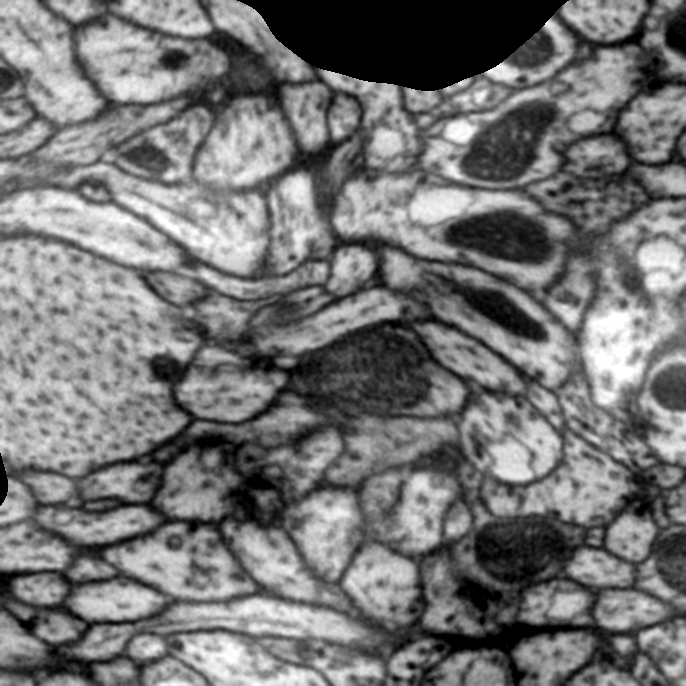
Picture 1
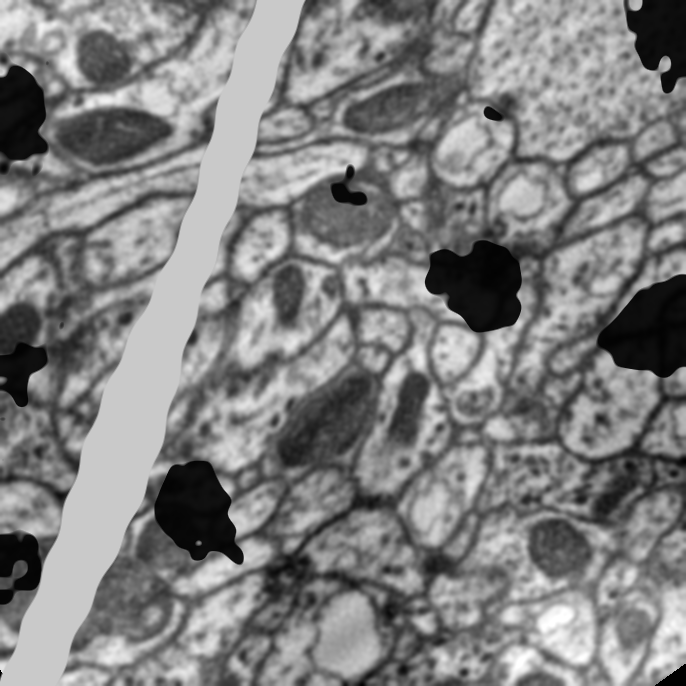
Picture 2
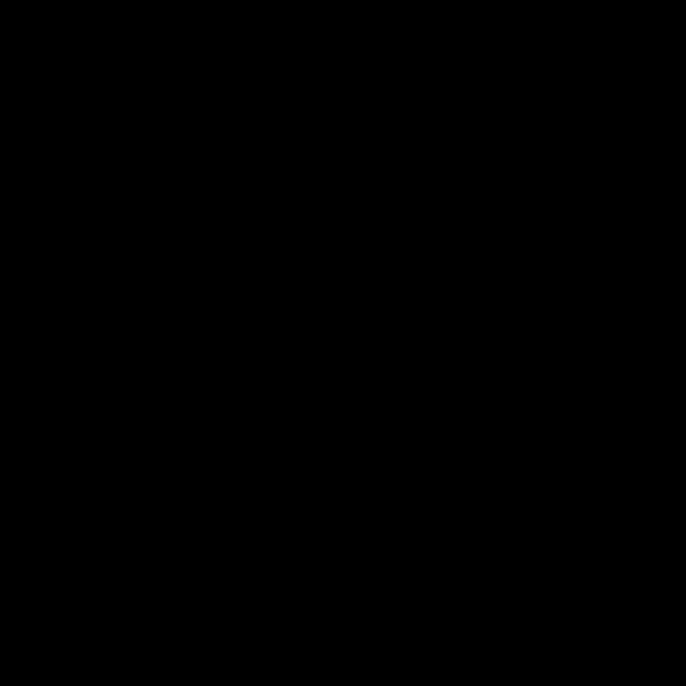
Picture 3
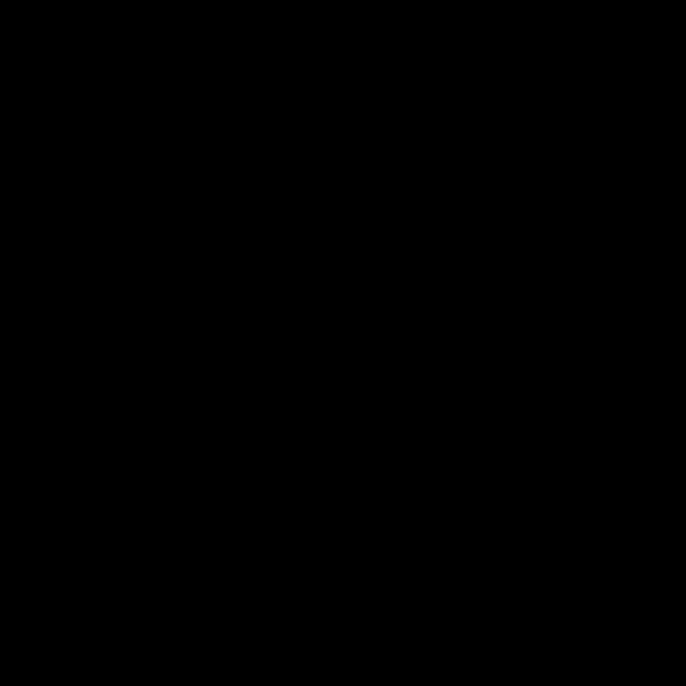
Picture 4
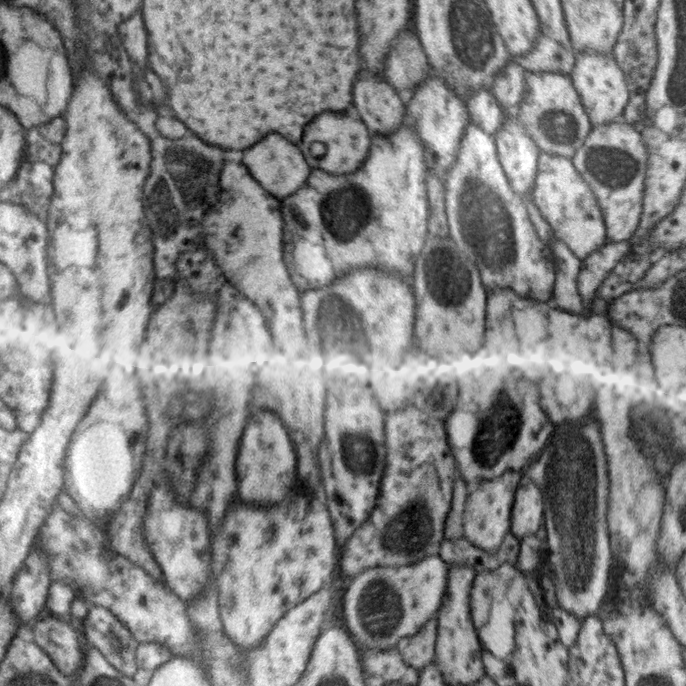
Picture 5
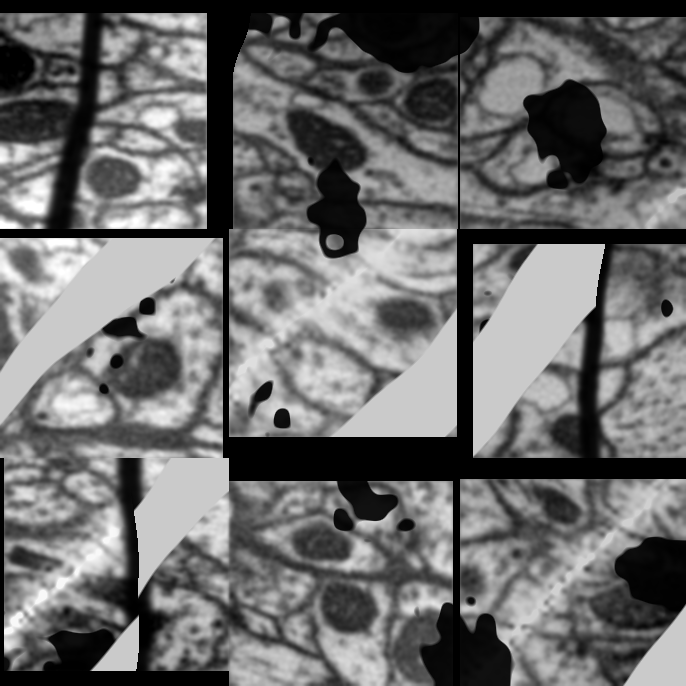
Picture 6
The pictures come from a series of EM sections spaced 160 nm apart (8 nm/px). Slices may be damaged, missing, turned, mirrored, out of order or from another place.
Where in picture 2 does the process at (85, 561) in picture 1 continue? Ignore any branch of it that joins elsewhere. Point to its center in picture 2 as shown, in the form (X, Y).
(678, 233)

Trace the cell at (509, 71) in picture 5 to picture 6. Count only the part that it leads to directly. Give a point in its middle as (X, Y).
(133, 141)

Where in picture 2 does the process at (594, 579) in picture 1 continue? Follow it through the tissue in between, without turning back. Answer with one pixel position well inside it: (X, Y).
(247, 514)

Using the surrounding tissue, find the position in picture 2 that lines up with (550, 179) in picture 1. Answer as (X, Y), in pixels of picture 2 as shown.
(71, 92)

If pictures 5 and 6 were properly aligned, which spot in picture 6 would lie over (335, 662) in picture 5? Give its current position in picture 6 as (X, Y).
(336, 552)

